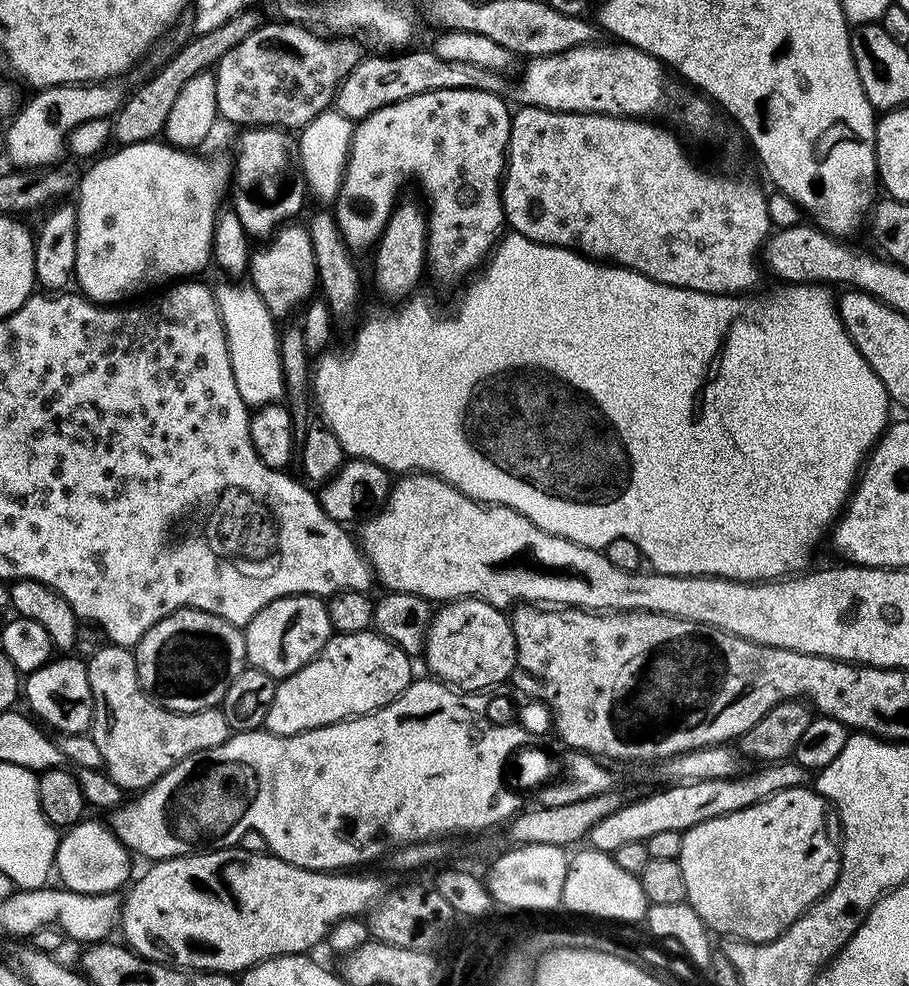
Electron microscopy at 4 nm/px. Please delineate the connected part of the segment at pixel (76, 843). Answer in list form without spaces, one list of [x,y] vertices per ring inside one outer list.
[[[85,818],[65,831],[56,847],[56,863],[54,865],[61,885],[76,893],[117,893],[118,889],[130,876],[131,853],[117,838],[109,825],[104,825],[91,818]]]

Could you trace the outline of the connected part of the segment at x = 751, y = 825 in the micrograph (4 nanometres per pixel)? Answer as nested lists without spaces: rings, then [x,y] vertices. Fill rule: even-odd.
[[[808,786],[787,788],[754,806],[750,806],[746,810],[738,810],[734,814],[726,814],[722,818],[714,818],[710,822],[702,822],[698,826],[694,826],[689,832],[683,833],[683,837],[679,862],[682,866],[682,874],[686,877],[687,903],[691,904],[692,909],[700,915],[707,928],[713,933],[721,932],[724,938],[747,940],[754,944],[764,944],[768,940],[777,940],[811,904],[821,900],[831,890],[840,873],[840,846],[842,840],[838,835],[833,813],[830,811],[828,801],[819,792]]]

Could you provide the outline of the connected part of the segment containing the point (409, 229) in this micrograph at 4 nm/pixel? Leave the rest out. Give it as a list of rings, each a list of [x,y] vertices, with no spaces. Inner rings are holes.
[[[406,200],[397,203],[374,250],[374,282],[384,297],[400,302],[417,289],[415,287],[426,272],[427,234],[427,215],[423,207]]]

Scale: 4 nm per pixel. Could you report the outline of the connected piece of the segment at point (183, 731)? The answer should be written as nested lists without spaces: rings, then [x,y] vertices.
[[[110,643],[103,647],[86,660],[93,698],[90,735],[98,746],[103,771],[120,788],[149,788],[182,758],[222,746],[228,740],[230,729],[219,707],[204,706],[199,710],[162,707],[140,684],[135,651]]]

